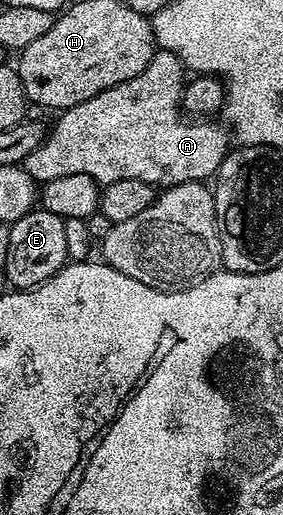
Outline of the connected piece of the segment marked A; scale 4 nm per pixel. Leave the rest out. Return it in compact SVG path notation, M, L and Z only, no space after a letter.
M156 49L153 60L145 64L145 72L137 72L133 80L125 80L105 92L97 92L89 100L62 111L59 118L47 131L47 138L21 165L30 178L42 184L57 180L57 176L84 174L94 182L106 184L117 180L145 180L156 188L166 188L186 182L206 183L218 174L219 166L225 160L229 149L229 130L215 120L192 120L181 109L185 67L173 52Z

